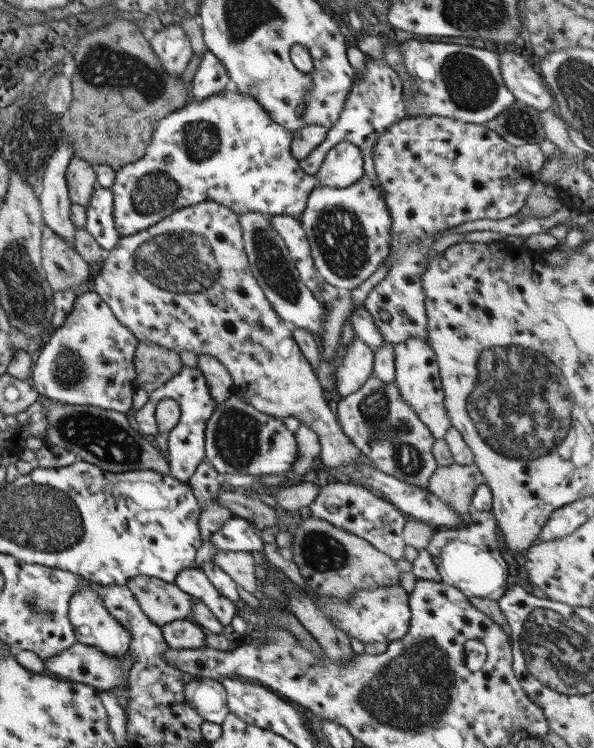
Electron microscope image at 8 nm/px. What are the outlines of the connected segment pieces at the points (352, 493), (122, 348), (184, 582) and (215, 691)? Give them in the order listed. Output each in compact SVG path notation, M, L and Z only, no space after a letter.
M340 478L339 482L320 487L318 497L309 505L307 511L314 519L328 521L335 527L364 538L394 560L405 558L404 548L407 544L402 538L402 532L409 518L394 504L366 487Z
M87 291L75 298L74 308L66 316L64 324L47 335L47 340L43 342L34 357L29 381L41 396L61 404L98 406L104 410L130 415L133 411L132 397L137 382L137 372L133 363L137 344L138 340L133 332L114 316L100 295L94 291Z
M193 567L187 570L182 570L176 581L176 586L200 599L218 620L222 621L222 625L227 627L231 624L232 618L235 616L236 606L234 602L224 598L216 588L210 583L210 580L205 576L202 569Z
M191 678L184 684L184 700L204 721L222 725L229 714L226 689L216 679Z

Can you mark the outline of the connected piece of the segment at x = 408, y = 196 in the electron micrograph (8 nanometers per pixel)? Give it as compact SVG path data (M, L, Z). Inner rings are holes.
M418 116L404 117L388 126L374 145L374 168L392 216L390 251L383 262L388 266L388 275L372 288L363 303L364 308L372 314L383 340L394 345L408 338L428 340L422 276L428 268L428 254L436 242L434 236L446 235L451 228L464 222L500 220L518 214L532 186L540 180L540 168L546 162L547 157L542 153L540 145L511 145L485 124L470 124L443 116Z

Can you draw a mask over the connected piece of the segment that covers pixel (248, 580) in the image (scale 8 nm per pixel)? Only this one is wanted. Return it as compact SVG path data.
M224 550L224 552L217 552L213 560L216 567L228 574L237 586L257 594L256 562L250 551L226 552Z

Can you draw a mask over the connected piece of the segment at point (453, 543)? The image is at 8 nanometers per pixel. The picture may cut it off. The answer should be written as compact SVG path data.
M474 510L466 521L456 528L436 529L425 549L432 555L432 560L442 577L442 583L460 590L467 597L479 596L500 600L509 588L507 585L509 571L500 551L504 539L501 538L498 521L491 511Z

